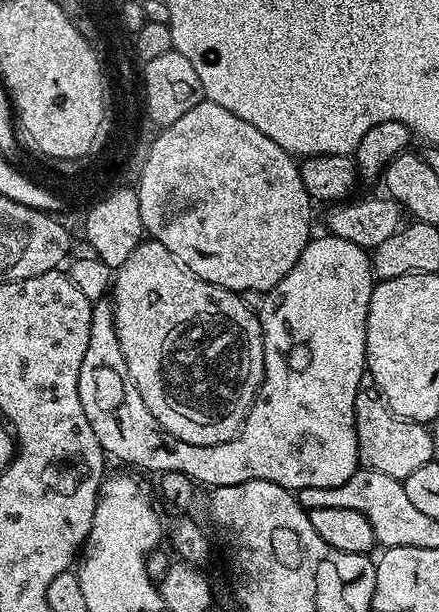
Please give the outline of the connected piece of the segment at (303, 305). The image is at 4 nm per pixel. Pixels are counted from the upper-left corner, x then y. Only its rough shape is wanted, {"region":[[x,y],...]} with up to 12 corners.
{"region":[[322,234],[265,293],[241,432],[167,434],[93,305],[79,402],[106,457],[206,489],[343,486],[375,277]]}

